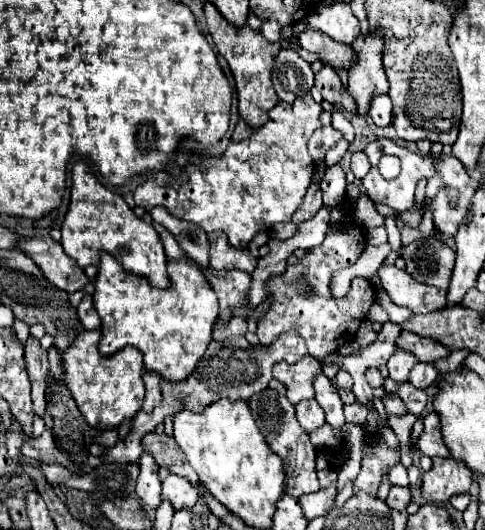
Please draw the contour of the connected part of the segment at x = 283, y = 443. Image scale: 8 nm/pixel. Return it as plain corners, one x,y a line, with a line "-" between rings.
264,389
264,391
260,391
260,395
252,395
252,399
248,399
248,405
252,409
252,415
254,415
258,427
262,429
262,435
264,435
268,447
284,461
286,493
292,497
300,497
300,495
318,491
320,487
318,487
316,463
314,463
316,451
314,451
314,445
310,443
308,433
296,421
294,405
284,395
272,391
272,389

